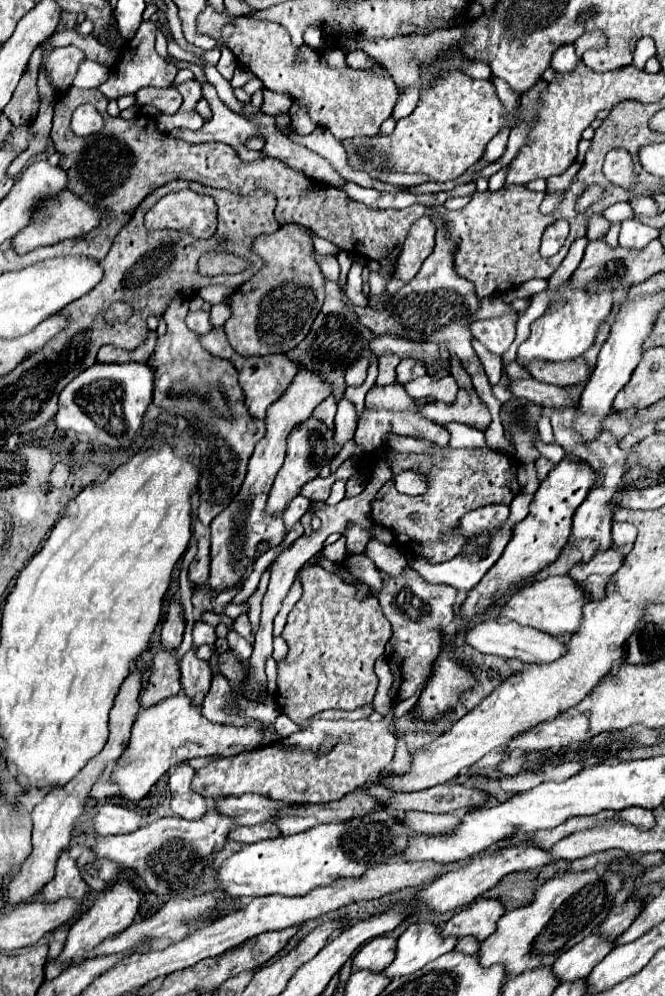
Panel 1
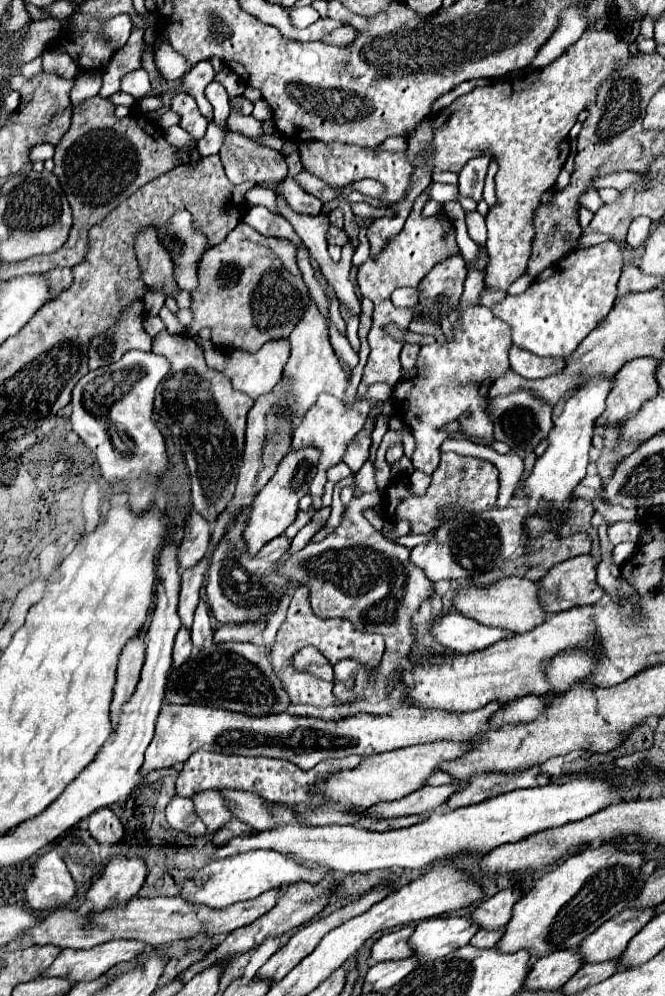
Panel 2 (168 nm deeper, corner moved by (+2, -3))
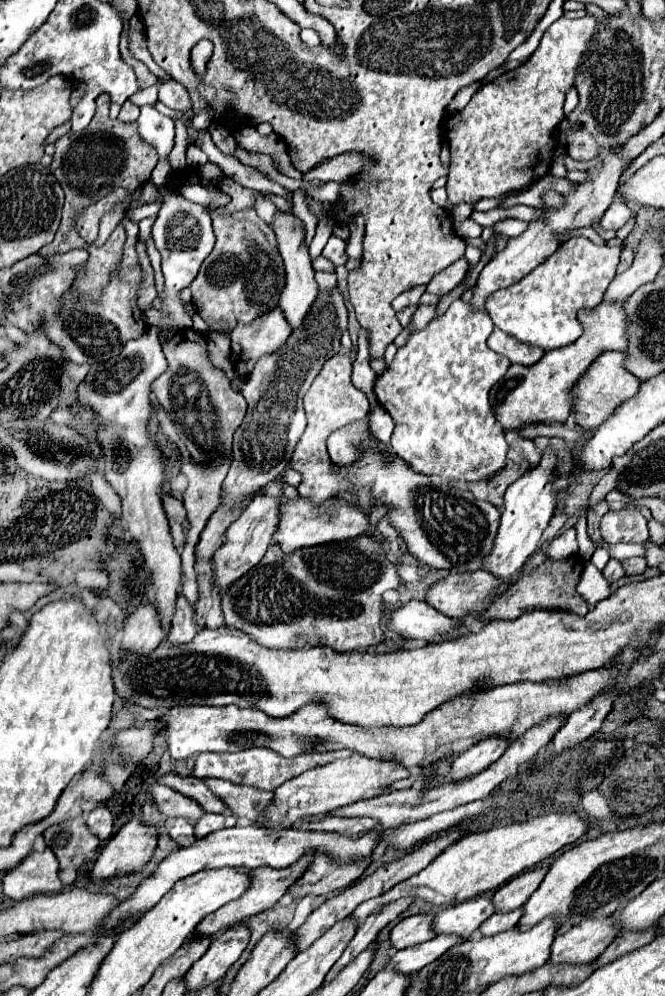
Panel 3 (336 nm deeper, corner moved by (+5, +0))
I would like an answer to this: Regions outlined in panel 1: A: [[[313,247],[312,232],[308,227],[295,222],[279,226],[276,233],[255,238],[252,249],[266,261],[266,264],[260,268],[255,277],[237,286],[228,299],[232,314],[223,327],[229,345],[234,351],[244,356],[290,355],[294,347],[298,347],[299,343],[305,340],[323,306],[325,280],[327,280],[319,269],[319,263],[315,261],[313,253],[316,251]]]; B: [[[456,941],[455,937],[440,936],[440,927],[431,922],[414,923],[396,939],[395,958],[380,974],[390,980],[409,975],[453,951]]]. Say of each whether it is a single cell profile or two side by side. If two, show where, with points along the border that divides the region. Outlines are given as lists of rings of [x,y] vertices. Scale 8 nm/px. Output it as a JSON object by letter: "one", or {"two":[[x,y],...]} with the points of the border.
{"A":"one","B":"one"}

